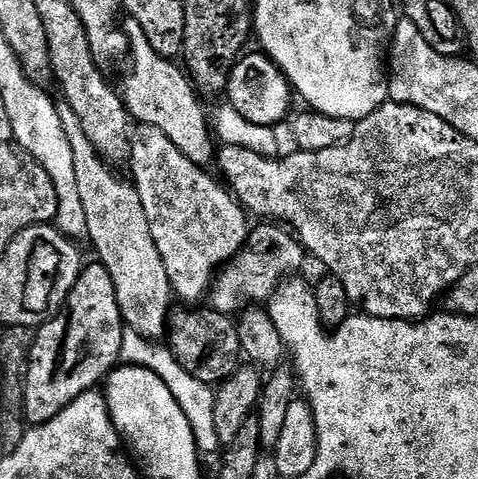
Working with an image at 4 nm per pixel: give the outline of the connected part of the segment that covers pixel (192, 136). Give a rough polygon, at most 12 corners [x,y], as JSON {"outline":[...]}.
{"outline":[[127,18],[120,94],[135,124],[160,128],[197,167],[216,159],[189,74]]}

